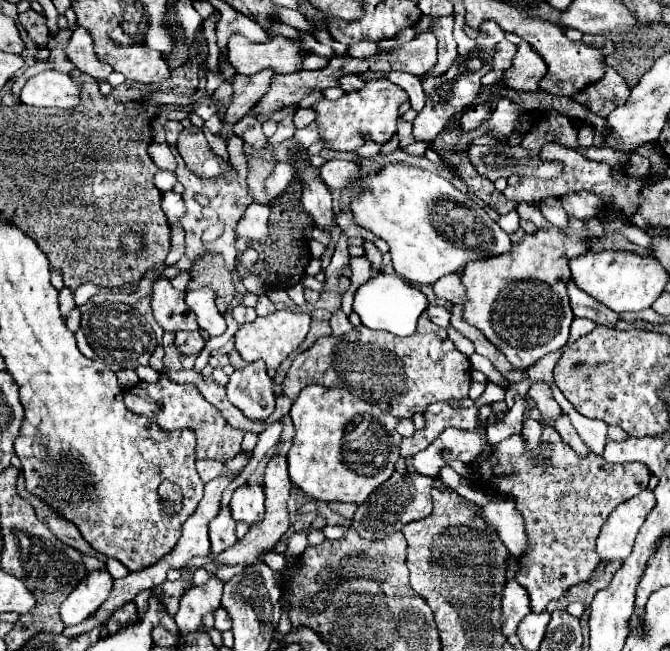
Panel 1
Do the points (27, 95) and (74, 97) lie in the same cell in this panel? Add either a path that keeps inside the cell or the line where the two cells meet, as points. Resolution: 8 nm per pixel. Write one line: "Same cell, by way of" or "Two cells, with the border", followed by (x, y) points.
Same cell, by way of (62, 97)

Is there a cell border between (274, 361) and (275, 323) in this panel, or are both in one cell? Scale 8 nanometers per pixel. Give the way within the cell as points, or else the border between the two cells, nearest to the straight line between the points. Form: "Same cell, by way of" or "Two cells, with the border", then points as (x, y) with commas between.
Same cell, by way of (281, 343)

